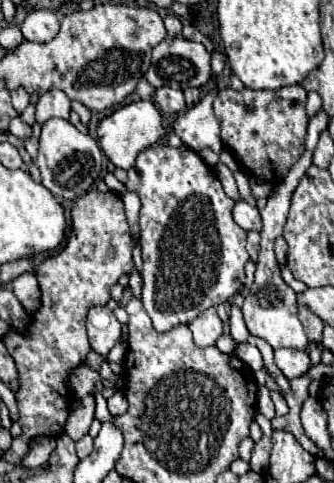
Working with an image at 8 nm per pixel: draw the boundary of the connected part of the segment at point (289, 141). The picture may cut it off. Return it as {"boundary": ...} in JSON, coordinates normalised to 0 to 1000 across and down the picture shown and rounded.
{"boundary":[[[865,176],[847,184],[787,184],[787,188],[704,188],[692,180],[668,184],[644,201],[644,238],[662,255],[662,288],[686,304],[734,354],[805,383],[835,383],[871,342],[901,325],[919,275],[919,234],[913,234],[919,188],[901,176]]]}

